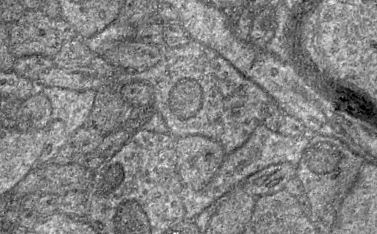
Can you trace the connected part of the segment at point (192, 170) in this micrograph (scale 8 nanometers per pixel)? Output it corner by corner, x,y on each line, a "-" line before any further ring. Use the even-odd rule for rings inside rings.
202,135
176,138
176,169
184,184
200,190
217,173
224,158
222,145

